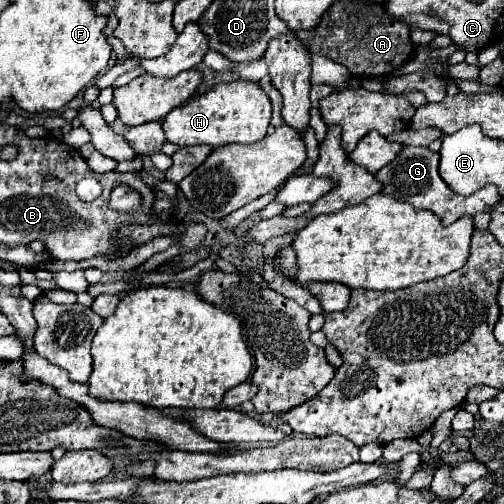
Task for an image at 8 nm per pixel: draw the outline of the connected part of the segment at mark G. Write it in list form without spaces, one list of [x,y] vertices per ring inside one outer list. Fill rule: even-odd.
[[[404,146],[402,152],[398,154],[398,158],[394,162],[390,162],[388,166],[384,166],[376,174],[376,178],[384,184],[384,190],[382,190],[384,194],[388,194],[388,196],[392,196],[396,200],[406,200],[414,208],[424,208],[424,210],[430,210],[430,212],[438,214],[442,218],[444,226],[450,226],[452,222],[456,222],[464,214],[474,216],[476,212],[490,212],[490,208],[494,204],[500,204],[500,200],[502,200],[502,196],[496,190],[496,186],[484,186],[478,192],[474,192],[472,196],[468,196],[468,198],[452,194],[452,190],[448,190],[448,186],[444,186],[444,182],[440,180],[438,154],[430,152],[428,148]]]

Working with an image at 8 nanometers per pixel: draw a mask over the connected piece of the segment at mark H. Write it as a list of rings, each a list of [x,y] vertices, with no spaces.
[[[236,80],[226,84],[216,84],[212,90],[200,98],[192,98],[184,106],[174,108],[164,118],[166,140],[176,146],[208,144],[212,148],[224,144],[254,144],[266,136],[272,116],[272,104],[264,90],[248,80]]]

